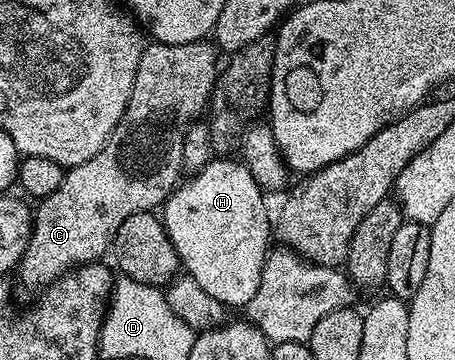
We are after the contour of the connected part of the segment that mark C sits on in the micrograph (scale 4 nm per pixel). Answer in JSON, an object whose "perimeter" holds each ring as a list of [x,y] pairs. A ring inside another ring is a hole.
{"perimeter":[[[209,40],[188,42],[182,46],[152,45],[142,49],[127,108],[105,141],[105,147],[91,156],[91,160],[68,167],[63,184],[59,184],[51,196],[40,199],[38,206],[41,207],[37,206],[33,214],[33,234],[19,265],[23,285],[40,291],[63,277],[68,270],[83,266],[86,262],[98,261],[102,257],[100,254],[112,247],[113,238],[119,232],[119,224],[123,224],[127,216],[135,216],[135,212],[144,210],[156,211],[178,185],[182,177],[180,174],[183,174],[181,157],[185,128],[202,117],[201,109],[204,111],[210,101],[219,73],[219,51]]]}

